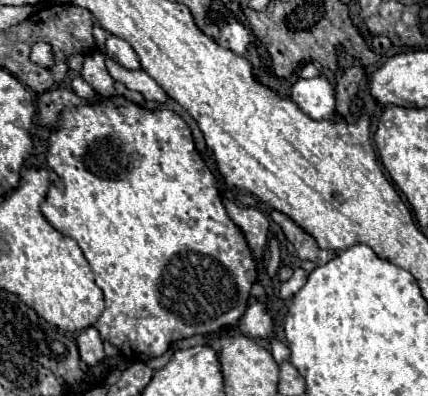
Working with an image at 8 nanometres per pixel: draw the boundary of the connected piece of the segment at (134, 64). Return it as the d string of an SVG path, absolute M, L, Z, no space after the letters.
M107 35L105 53L107 53L107 57L115 59L117 63L121 63L127 69L141 69L141 63L139 63L135 51L131 49L131 45L125 39L119 39L115 35Z

